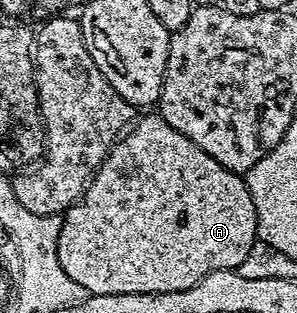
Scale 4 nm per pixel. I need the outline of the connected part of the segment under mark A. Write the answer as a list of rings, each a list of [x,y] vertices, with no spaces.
[[[158,113],[141,115],[144,116],[135,120],[131,130],[117,139],[116,144],[112,146],[112,152],[102,161],[102,165],[85,187],[83,195],[63,212],[60,220],[58,261],[62,269],[66,269],[66,277],[70,277],[70,281],[78,281],[78,285],[82,285],[82,289],[86,289],[89,296],[161,295],[171,291],[185,291],[198,285],[198,281],[202,281],[210,273],[237,269],[258,241],[254,201],[248,192],[247,182],[237,172],[218,165],[218,161],[214,161],[214,157],[210,157],[206,149],[198,149],[198,145],[194,145],[190,137],[182,137],[182,133],[178,133],[178,129],[174,129],[174,125],[170,125]]]

